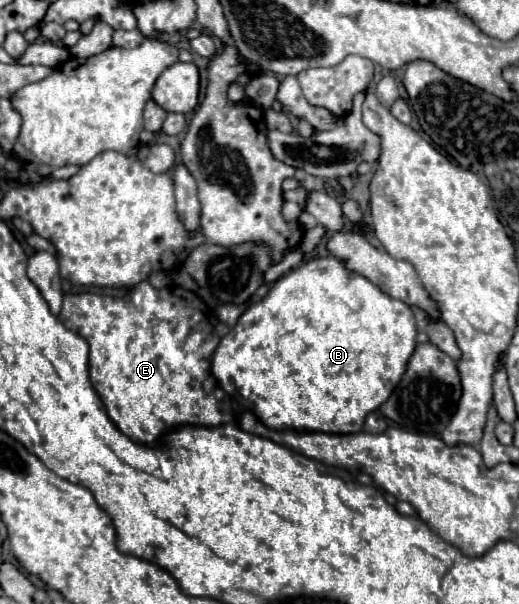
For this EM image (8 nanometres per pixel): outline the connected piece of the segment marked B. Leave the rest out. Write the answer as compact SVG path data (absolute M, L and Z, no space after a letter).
M314 257L306 263L302 263L300 267L284 273L268 291L268 295L258 301L252 303L246 309L246 327L242 323L238 323L226 337L222 337L216 353L214 353L214 361L212 361L212 375L218 379L220 387L228 393L228 395L236 395L238 401L244 403L246 409L250 409L266 427L276 429L276 431L284 431L284 429L298 429L298 431L324 431L324 433L358 433L362 431L364 419L370 411L378 409L394 391L394 387L400 383L404 371L406 371L406 363L414 353L416 347L416 335L418 335L418 327L416 327L416 319L412 309L398 301L388 297L380 287L372 285L366 277L362 277L356 271L346 269L342 259L334 259L330 257Z

